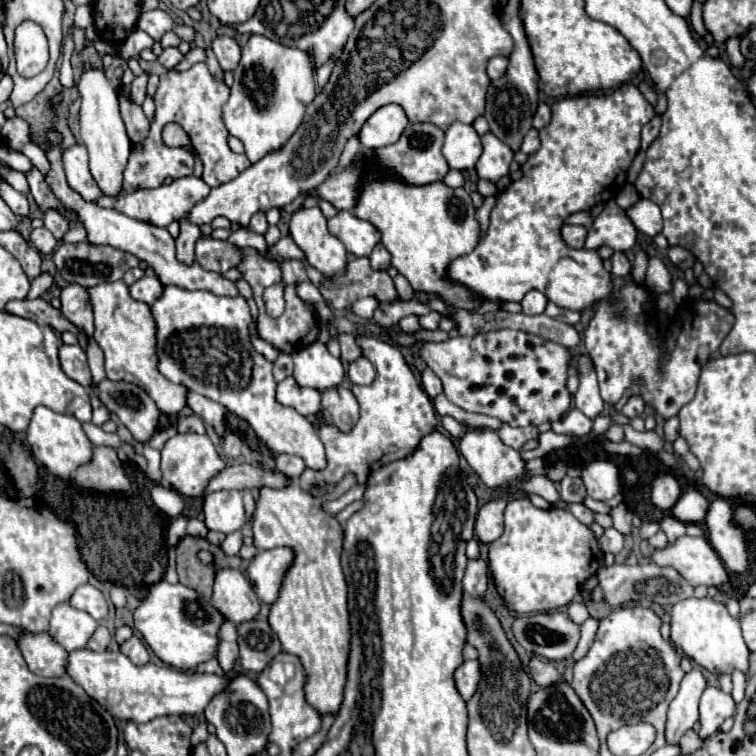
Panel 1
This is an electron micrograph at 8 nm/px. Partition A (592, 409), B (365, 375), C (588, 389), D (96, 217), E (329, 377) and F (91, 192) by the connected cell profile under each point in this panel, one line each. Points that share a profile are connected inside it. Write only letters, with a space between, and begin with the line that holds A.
A C
B
D
E
F

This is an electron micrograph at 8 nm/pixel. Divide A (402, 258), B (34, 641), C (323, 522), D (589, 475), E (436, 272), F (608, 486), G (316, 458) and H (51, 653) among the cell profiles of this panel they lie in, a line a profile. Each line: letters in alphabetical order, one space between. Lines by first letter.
A E
B H
C
D F
G

